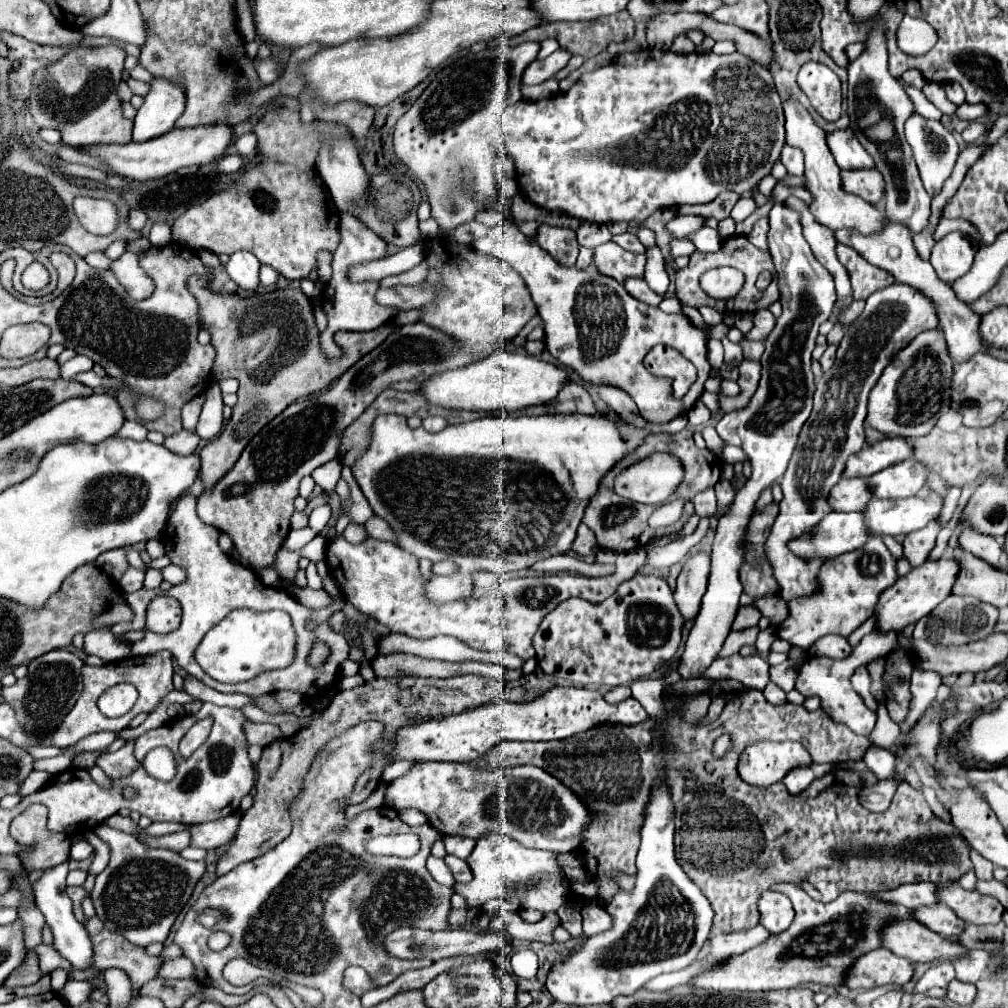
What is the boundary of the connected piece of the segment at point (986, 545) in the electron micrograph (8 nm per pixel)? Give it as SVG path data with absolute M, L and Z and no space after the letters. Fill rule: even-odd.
M964 528L962 536L960 536L960 546L966 552L970 552L970 554L978 556L980 560L988 562L992 568L1004 570L1004 566L1000 564L1004 550L1000 548L1000 544L992 536L982 536L974 528Z

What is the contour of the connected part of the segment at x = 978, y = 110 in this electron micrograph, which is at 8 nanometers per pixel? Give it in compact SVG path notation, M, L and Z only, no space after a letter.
M964 102L964 104L958 106L958 110L956 110L954 116L956 116L958 120L972 122L972 120L980 120L980 118L984 118L986 112L988 112L988 108L986 108L984 104L968 104L968 102Z

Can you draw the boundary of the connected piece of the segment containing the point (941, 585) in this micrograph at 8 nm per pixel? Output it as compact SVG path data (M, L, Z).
M944 556L938 560L928 560L926 564L912 568L906 576L896 580L890 588L886 588L880 596L880 602L876 606L878 614L878 630L888 632L888 630L904 630L910 622L918 622L922 616L932 612L950 592L956 582L956 576L960 572L960 564L954 556Z

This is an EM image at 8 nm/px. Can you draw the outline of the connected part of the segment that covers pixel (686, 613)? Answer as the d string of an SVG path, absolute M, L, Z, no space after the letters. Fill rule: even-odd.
M698 552L686 560L674 590L674 598L684 620L696 618L702 596L706 592L708 574L710 574L710 556L706 552Z

